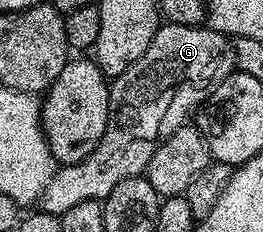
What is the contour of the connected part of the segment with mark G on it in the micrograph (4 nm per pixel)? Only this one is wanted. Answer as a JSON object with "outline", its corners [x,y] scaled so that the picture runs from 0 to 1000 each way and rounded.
{"outline":[[[620,95],[578,159],[578,194],[471,315],[430,328],[418,358],[418,500],[395,591],[373,638],[319,694],[255,703],[209,733],[198,780],[167,815],[152,862],[156,905],[190,927],[236,931],[274,884],[304,884],[304,866],[376,866],[411,849],[456,780],[529,767],[551,741],[563,694],[578,694],[578,659],[616,621],[620,599],[654,591],[669,556],[711,543],[722,491],[749,483],[760,453],[779,448],[798,405],[897,297],[890,263],[890,190],[863,155],[814,134],[795,108],[722,112],[715,103],[654,103]]]}

